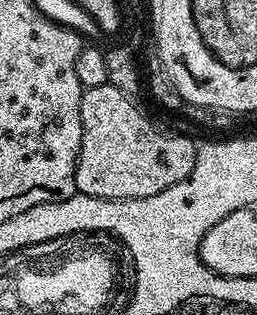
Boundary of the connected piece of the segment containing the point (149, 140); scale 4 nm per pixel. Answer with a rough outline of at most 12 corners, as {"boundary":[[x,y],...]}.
{"boundary":[[109,84],[85,88],[76,191],[156,196],[198,146]]}

